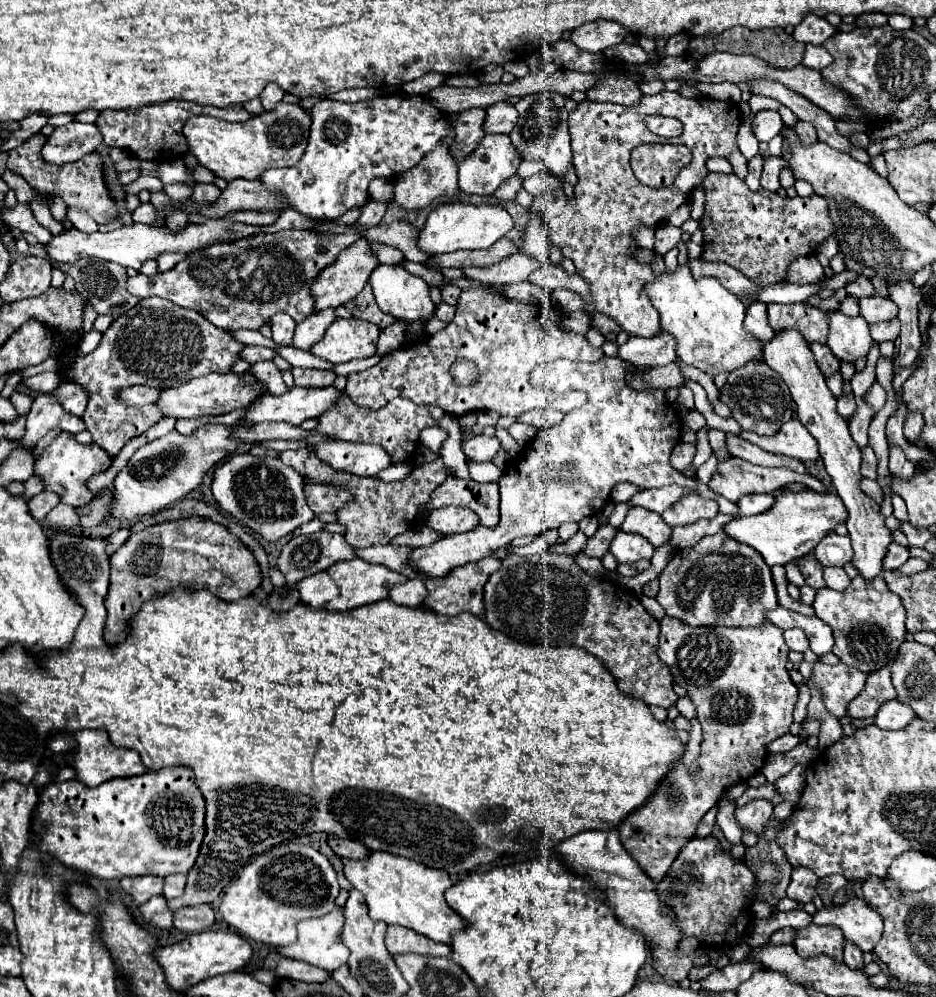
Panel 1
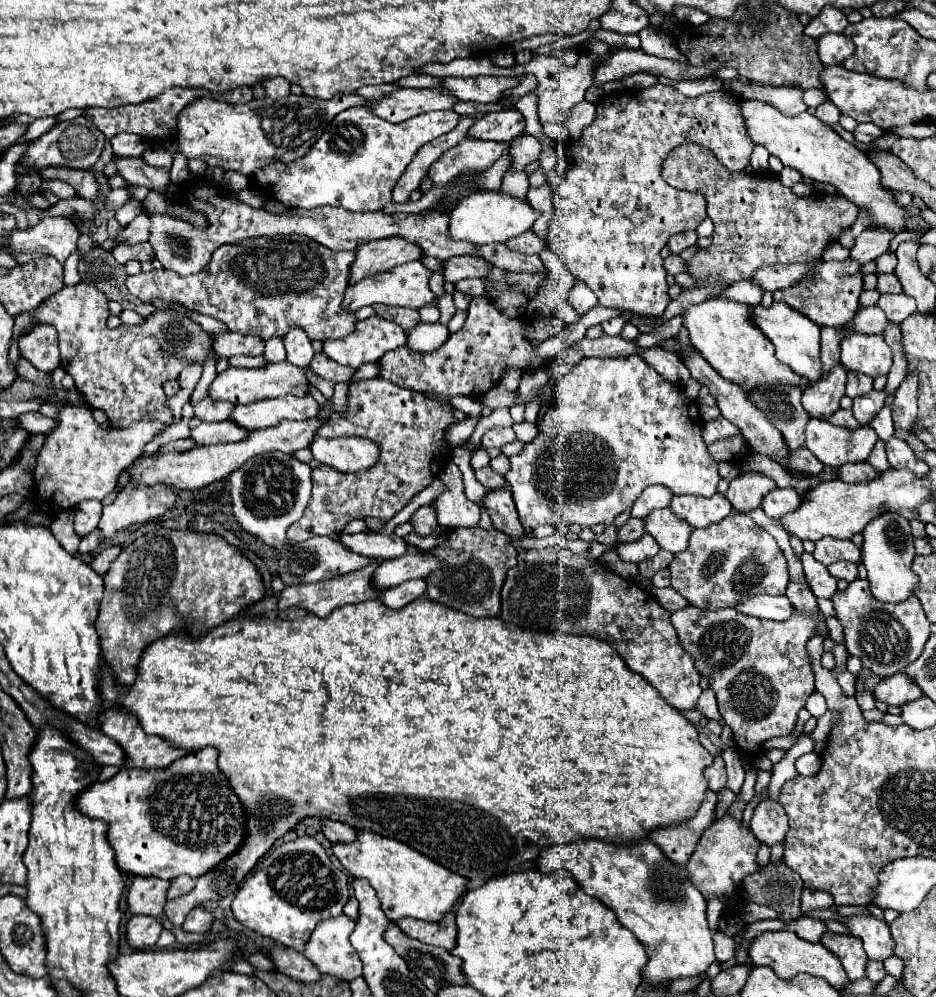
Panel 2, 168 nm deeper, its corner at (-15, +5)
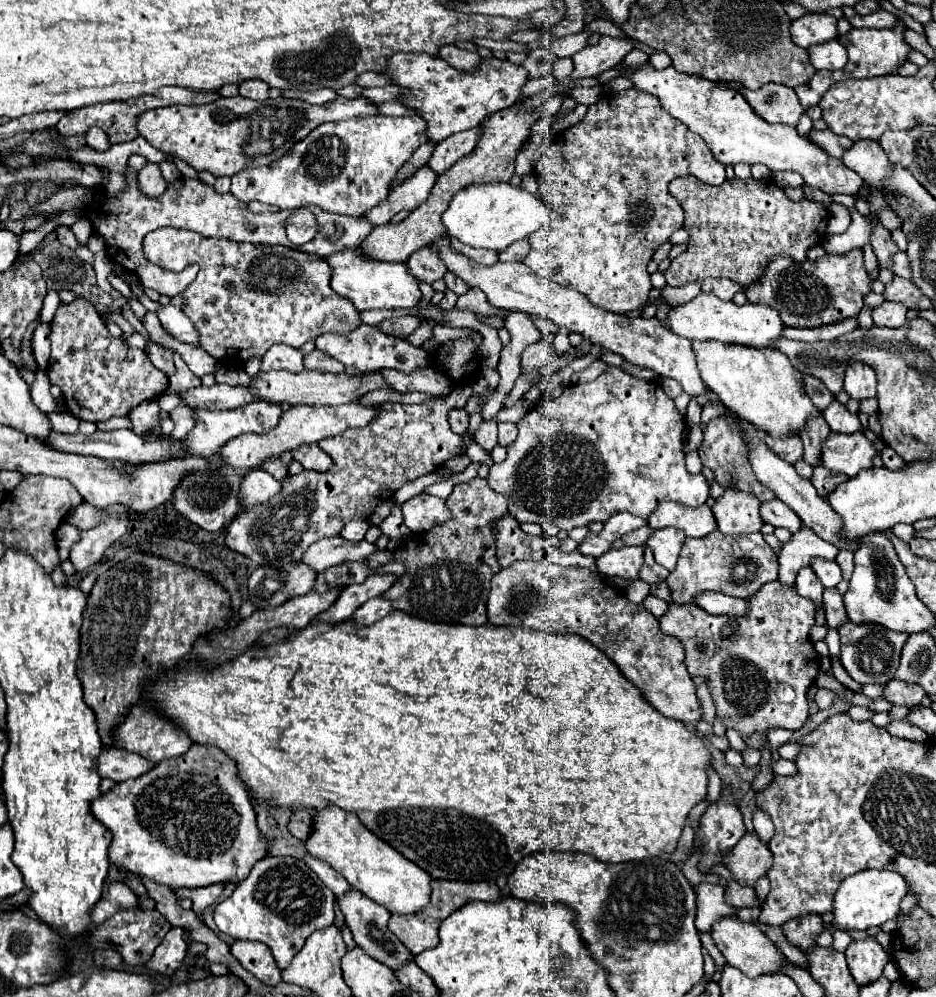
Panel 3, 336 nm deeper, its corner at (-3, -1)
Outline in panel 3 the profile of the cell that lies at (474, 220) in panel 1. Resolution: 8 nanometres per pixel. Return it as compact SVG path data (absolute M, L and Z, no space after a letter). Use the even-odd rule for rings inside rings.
M480 183L470 185L454 195L450 207L442 215L442 223L448 235L470 247L484 247L492 251L504 251L518 239L526 239L550 219L550 209L536 195L512 187L510 183Z

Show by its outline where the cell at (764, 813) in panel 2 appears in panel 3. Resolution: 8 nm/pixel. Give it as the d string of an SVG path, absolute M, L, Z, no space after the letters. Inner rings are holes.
M746 833L736 847L732 847L732 853L728 853L728 861L724 861L724 865L730 869L736 883L754 887L754 883L772 867L772 853L768 845L756 837L756 833Z

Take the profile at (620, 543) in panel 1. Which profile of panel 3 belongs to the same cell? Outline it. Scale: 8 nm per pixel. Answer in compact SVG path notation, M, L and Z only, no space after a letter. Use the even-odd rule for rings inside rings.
M622 547L610 549L602 557L596 559L596 569L602 577L626 577L638 579L640 567L644 565L644 549L642 547Z

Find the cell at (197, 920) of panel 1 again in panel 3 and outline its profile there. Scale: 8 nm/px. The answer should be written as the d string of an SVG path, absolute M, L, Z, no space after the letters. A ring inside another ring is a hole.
M172 927L170 933L164 937L164 941L156 947L154 955L146 963L146 969L152 973L160 973L164 977L170 977L184 961L186 957L186 943L182 939L182 929Z

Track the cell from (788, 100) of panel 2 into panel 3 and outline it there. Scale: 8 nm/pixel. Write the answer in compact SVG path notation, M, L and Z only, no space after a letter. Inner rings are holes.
M768 83L762 85L760 89L738 89L742 97L752 105L754 113L758 117L764 117L768 123L782 123L782 125L792 125L796 127L800 121L800 115L804 113L804 107L800 105L796 93L792 87L780 85L780 83Z

